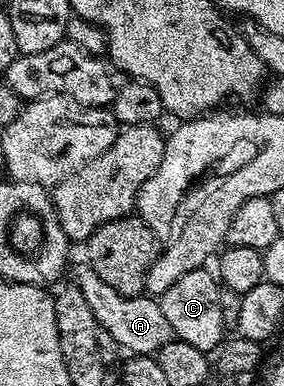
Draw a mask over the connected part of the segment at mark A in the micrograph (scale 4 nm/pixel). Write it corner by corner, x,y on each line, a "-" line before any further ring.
82,266
76,269
74,282
81,289
85,301
89,301
89,309
93,309
93,317
99,322
100,328
108,330
124,352
131,355
154,356
165,345
171,343
173,338
171,326
154,298
117,293
113,285
105,285
105,281
97,277
92,267

